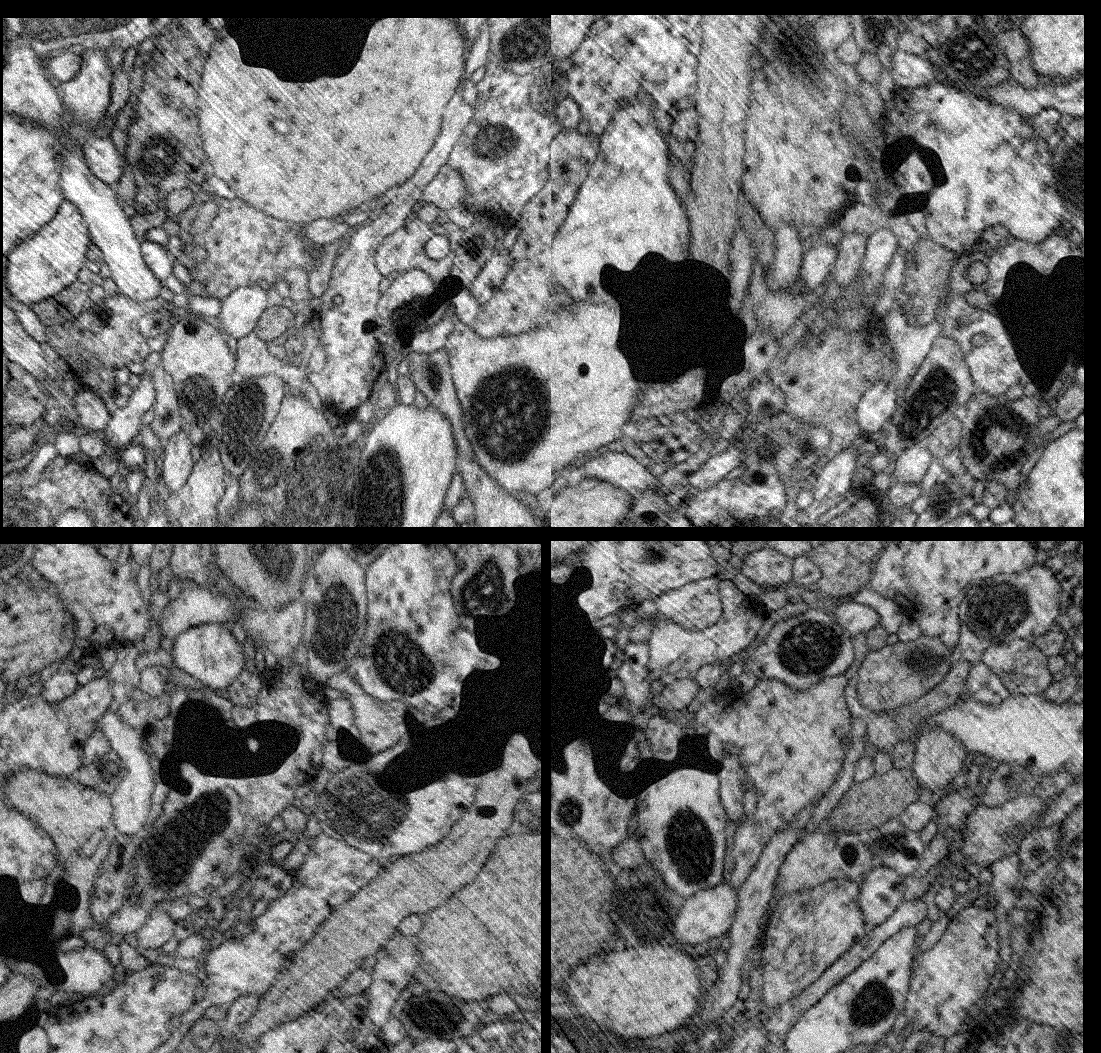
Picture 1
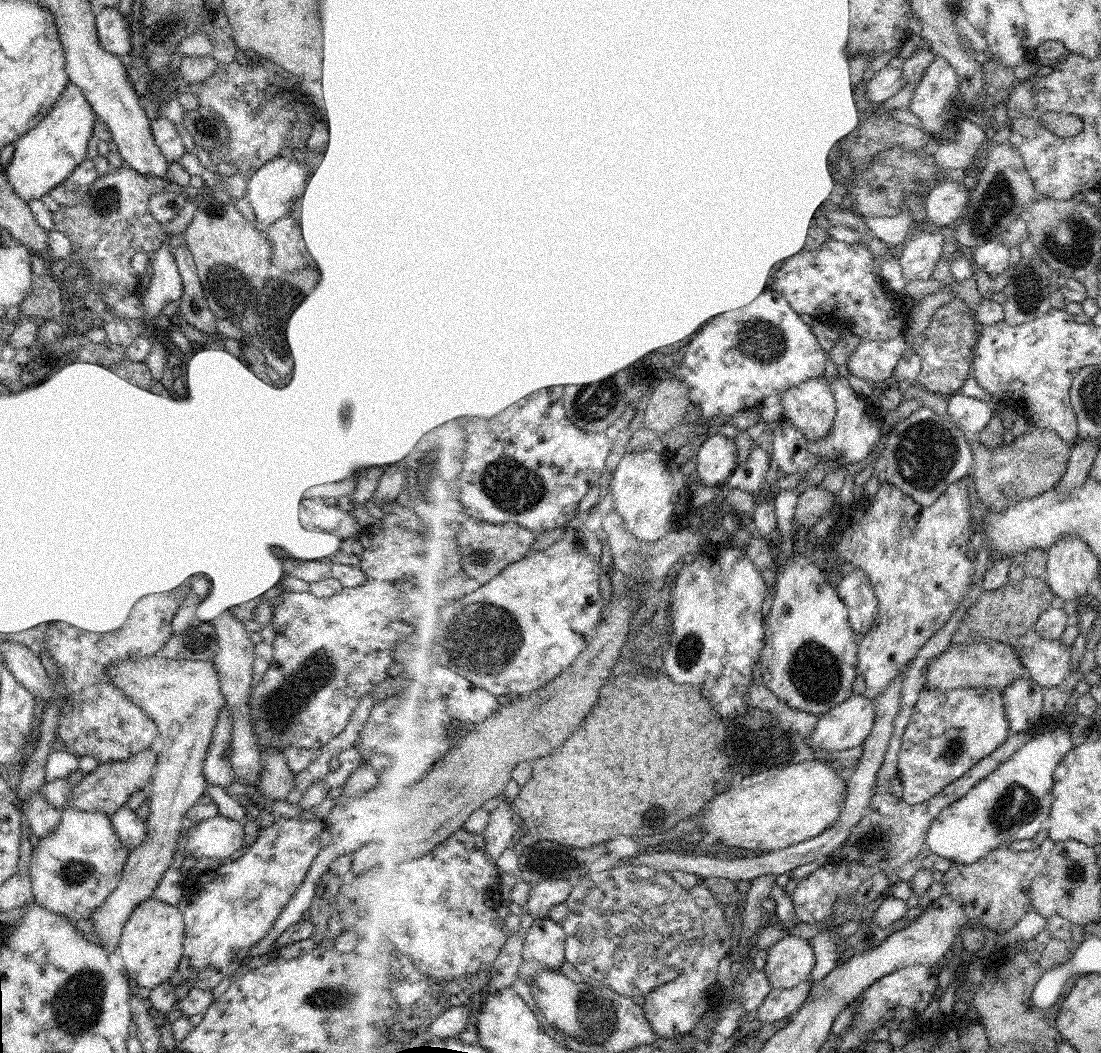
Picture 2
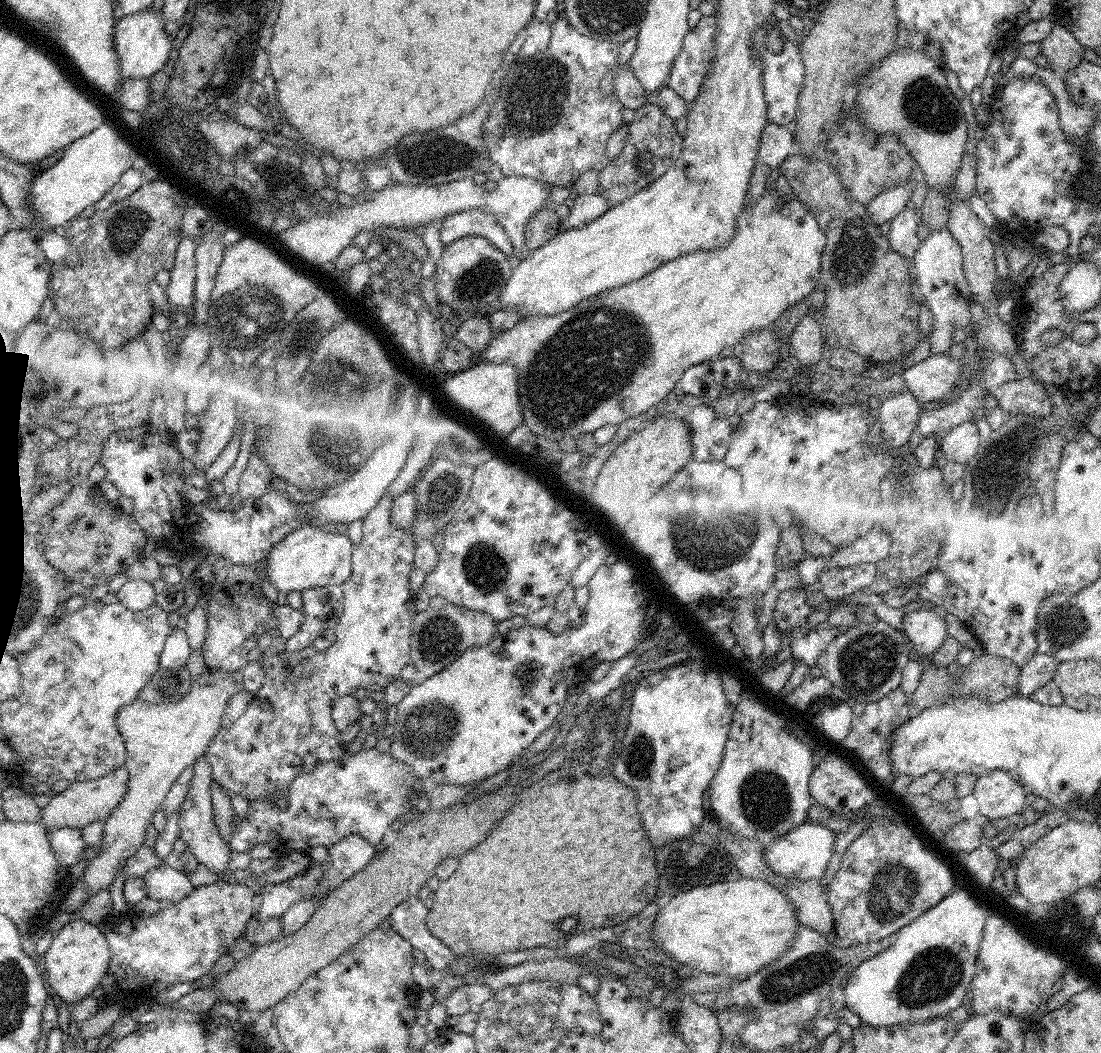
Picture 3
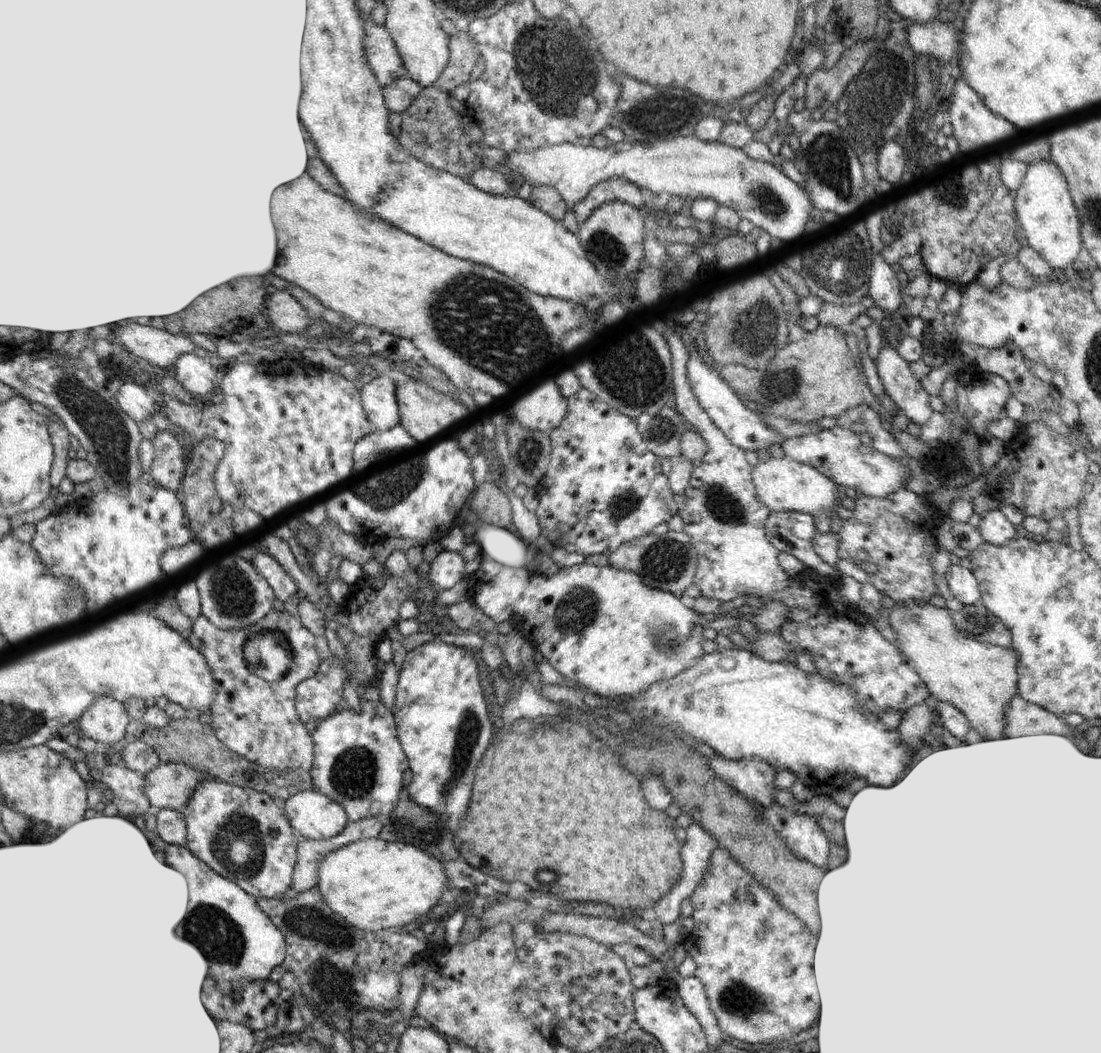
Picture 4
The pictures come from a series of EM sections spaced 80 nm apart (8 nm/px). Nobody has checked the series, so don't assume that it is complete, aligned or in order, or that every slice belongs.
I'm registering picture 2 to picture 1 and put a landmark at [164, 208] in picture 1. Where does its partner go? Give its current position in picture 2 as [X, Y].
[178, 78]

